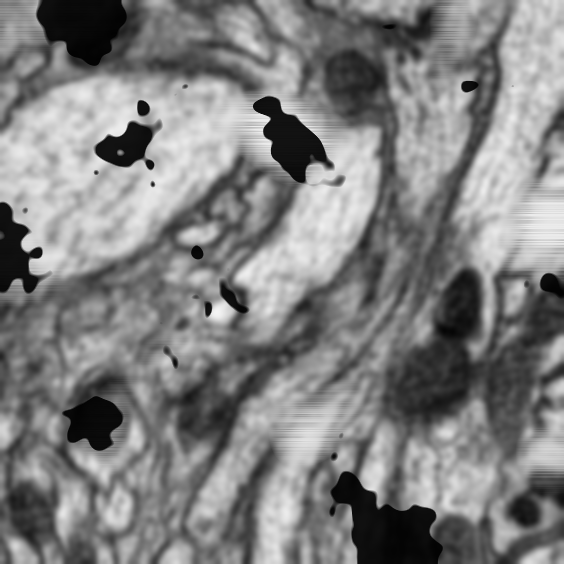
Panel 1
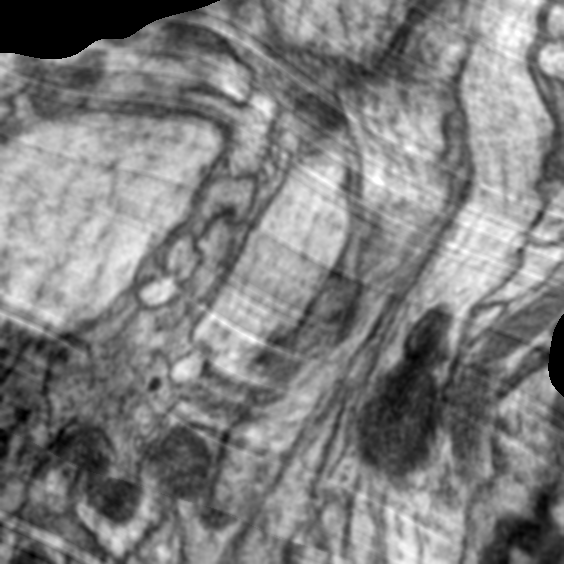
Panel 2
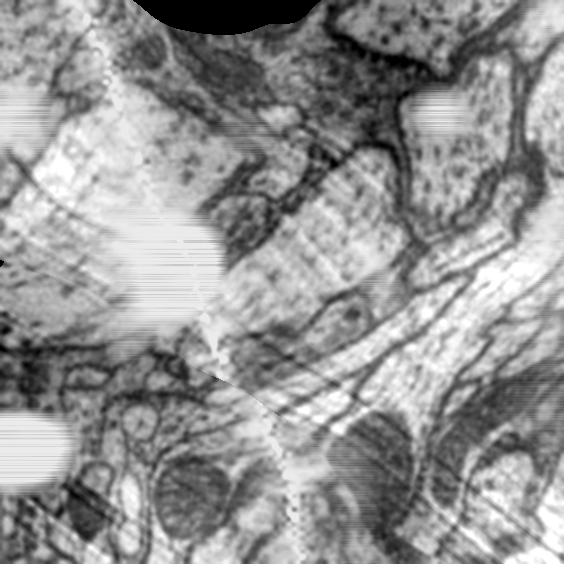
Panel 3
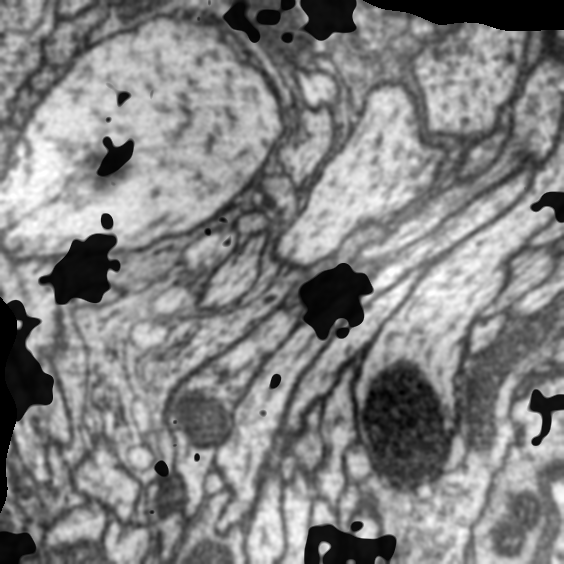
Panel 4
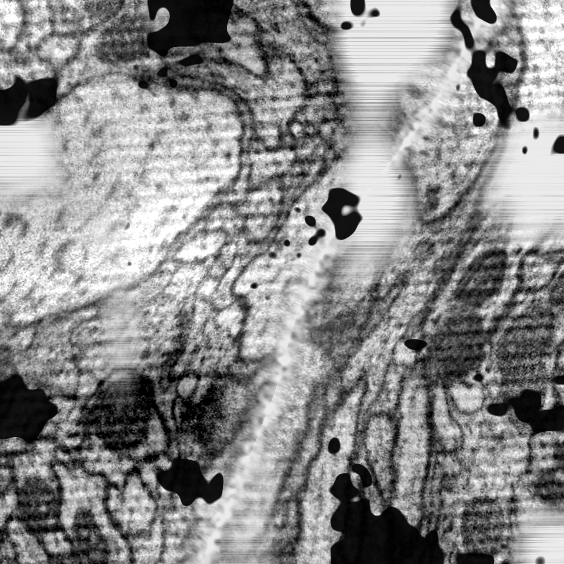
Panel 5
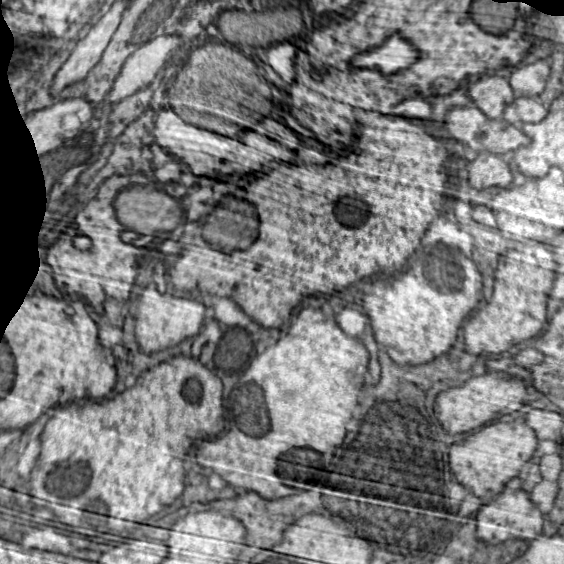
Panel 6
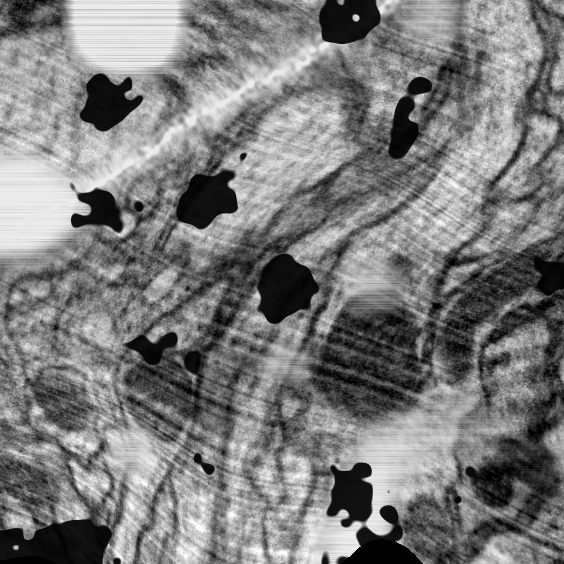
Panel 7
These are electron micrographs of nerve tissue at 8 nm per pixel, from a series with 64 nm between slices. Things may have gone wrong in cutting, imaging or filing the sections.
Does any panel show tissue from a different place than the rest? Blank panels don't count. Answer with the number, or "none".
6

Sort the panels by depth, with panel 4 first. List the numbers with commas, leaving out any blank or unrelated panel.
4, 3, 7, 2, 1, 5

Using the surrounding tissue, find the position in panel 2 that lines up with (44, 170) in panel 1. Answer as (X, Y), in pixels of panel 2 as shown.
(22, 229)

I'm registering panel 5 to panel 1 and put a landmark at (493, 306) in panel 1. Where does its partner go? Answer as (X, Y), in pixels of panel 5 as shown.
(513, 280)

